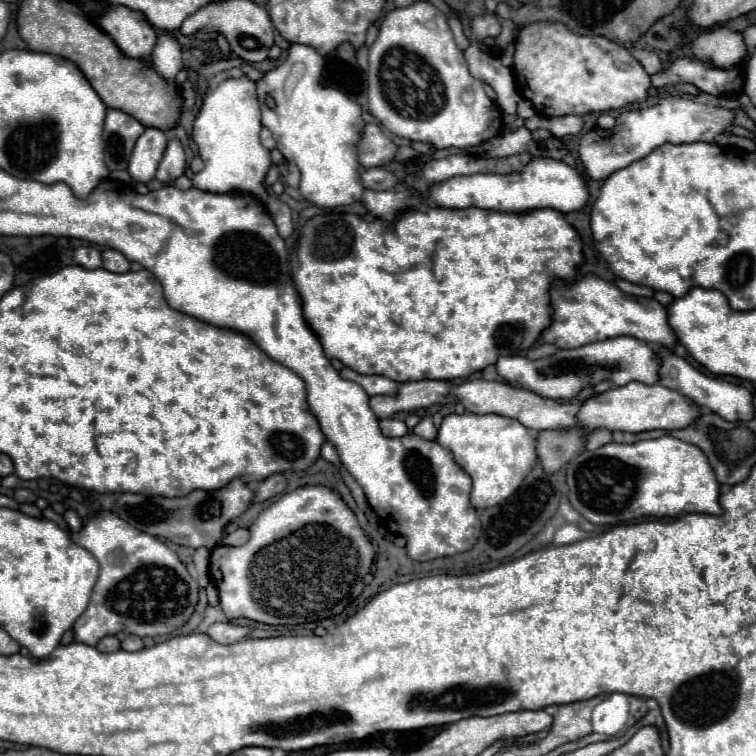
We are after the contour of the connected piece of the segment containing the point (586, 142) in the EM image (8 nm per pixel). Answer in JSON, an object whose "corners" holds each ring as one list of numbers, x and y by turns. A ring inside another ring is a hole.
{"corners":[[700,94,696,98,664,98,656,106,624,112,616,118,616,126,612,130,588,130,578,144,578,154,586,168,586,174,594,180,604,180,612,172,648,156,662,144,712,142,716,134,724,132,730,126,732,118,734,114,720,108,718,98,710,94]]}

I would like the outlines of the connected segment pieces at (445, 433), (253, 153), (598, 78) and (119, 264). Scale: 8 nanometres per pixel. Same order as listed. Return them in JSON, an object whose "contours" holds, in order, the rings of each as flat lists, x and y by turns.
{"contours":[[[464,412,464,414,448,414,442,420,442,426,438,430,438,438,436,438,442,446,446,446,448,450,452,450,456,462,472,476,472,494,470,494,470,502,476,510,484,510,490,506,496,506,500,502,504,502,506,498,510,498,518,486,522,484,522,480,530,474,530,470,534,468,534,464,538,462,538,454,536,454,536,436,526,430,526,426,522,426,518,420,514,418,506,418,500,414,472,414,472,412]],[[242,74,240,78,226,78,214,90,210,90,204,96,202,108,192,128,192,140,196,142,198,154,204,162,204,170,192,178,194,186,212,194,244,192,258,198,266,206,268,190,264,180,272,160,270,152,260,144,260,130,262,124,256,82]],[[534,22,520,28,514,42,514,76,518,90,524,98,534,104,534,110,540,116,566,116,566,114,586,114,586,112,608,112,618,110,628,104,642,104,648,100,650,76,642,68,642,64,620,44,604,38,604,36,578,36,570,32,560,22]],[[104,250,102,252,102,260,104,260,104,268,110,270,110,272,116,272,116,274,124,274,130,270,130,262,126,260,124,254,120,254,118,250]]]}

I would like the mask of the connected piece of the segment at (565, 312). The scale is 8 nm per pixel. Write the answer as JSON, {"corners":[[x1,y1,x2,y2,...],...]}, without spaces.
{"corners":[[586,276,572,286,556,284,552,288,552,324,542,332,542,338,550,344,562,346,584,346,586,342,598,342,602,338,616,338,630,334,638,340,676,350,678,338,670,330,666,308,654,298,638,298,624,294,616,284,600,280,596,276]]}

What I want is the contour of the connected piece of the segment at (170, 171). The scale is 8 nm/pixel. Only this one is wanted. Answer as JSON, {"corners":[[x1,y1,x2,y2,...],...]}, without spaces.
{"corners":[[172,138,168,142,168,148,164,152,164,158,156,170,156,180,160,180,162,184,170,184,174,182,178,176,182,176,186,170,186,156,184,150,180,146,180,142,176,138]]}

